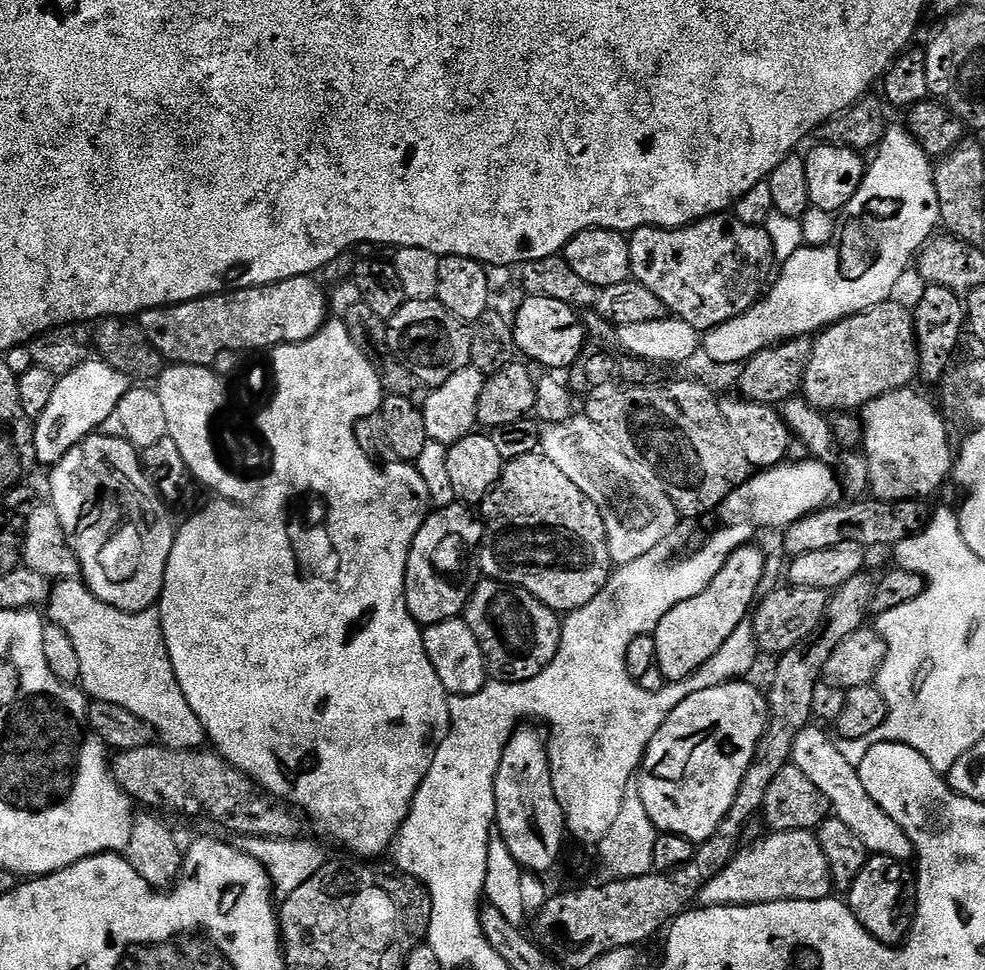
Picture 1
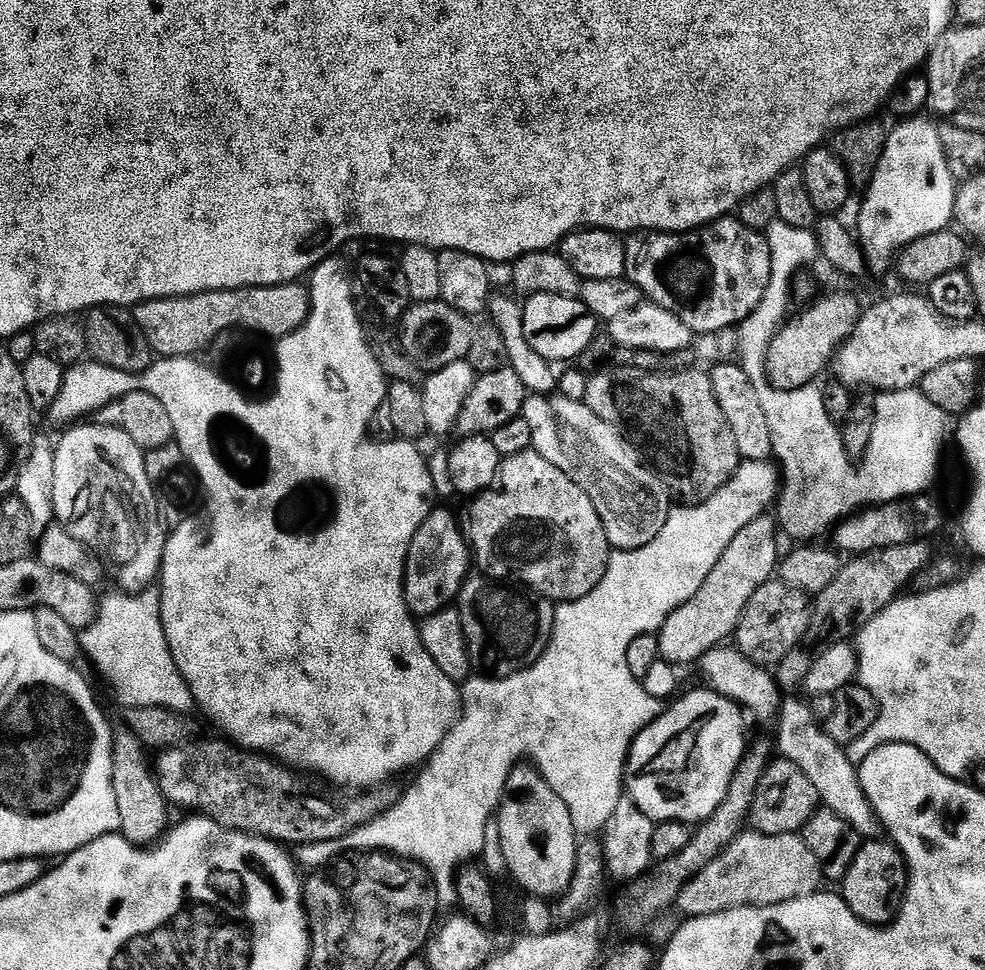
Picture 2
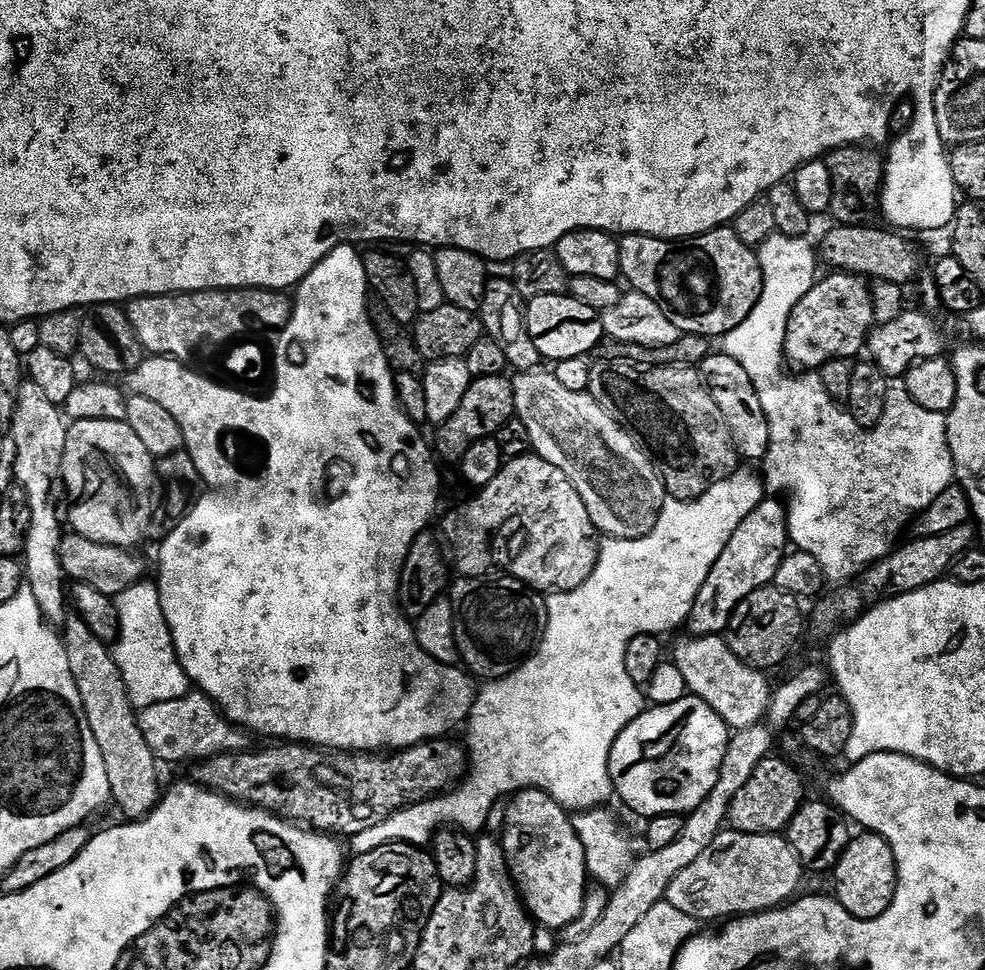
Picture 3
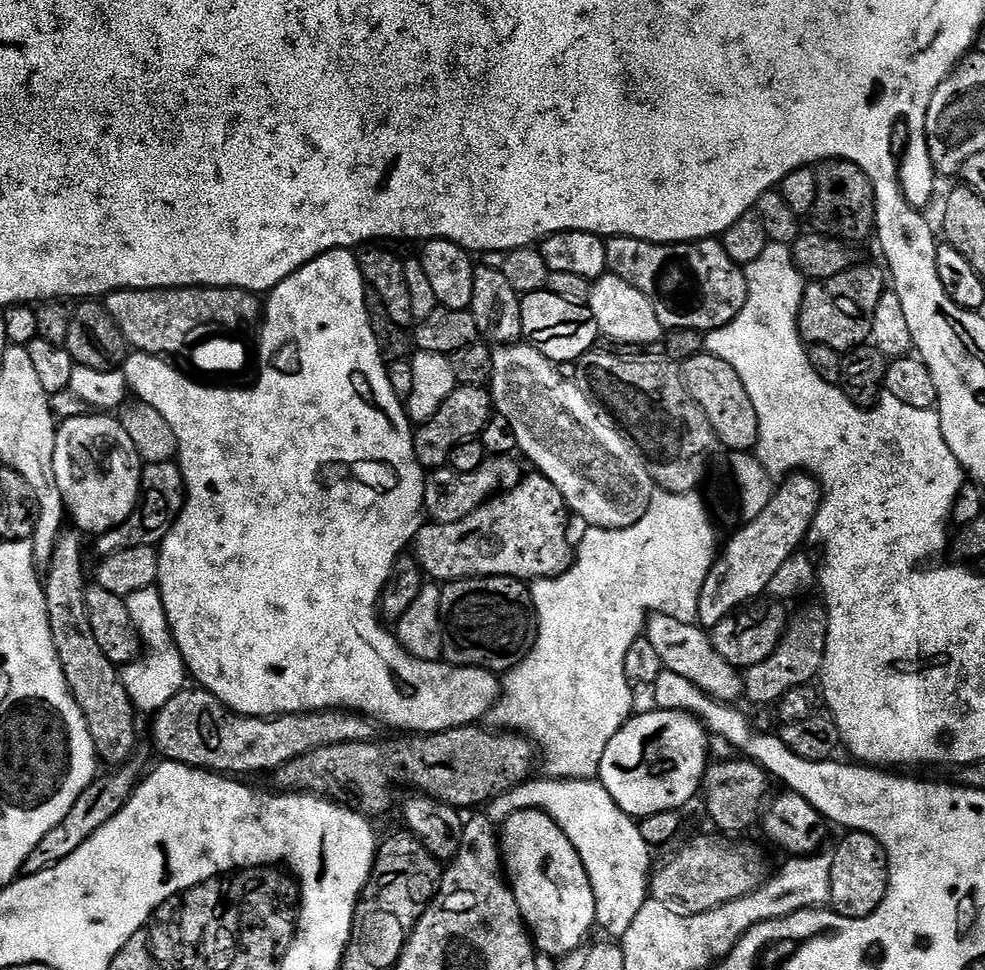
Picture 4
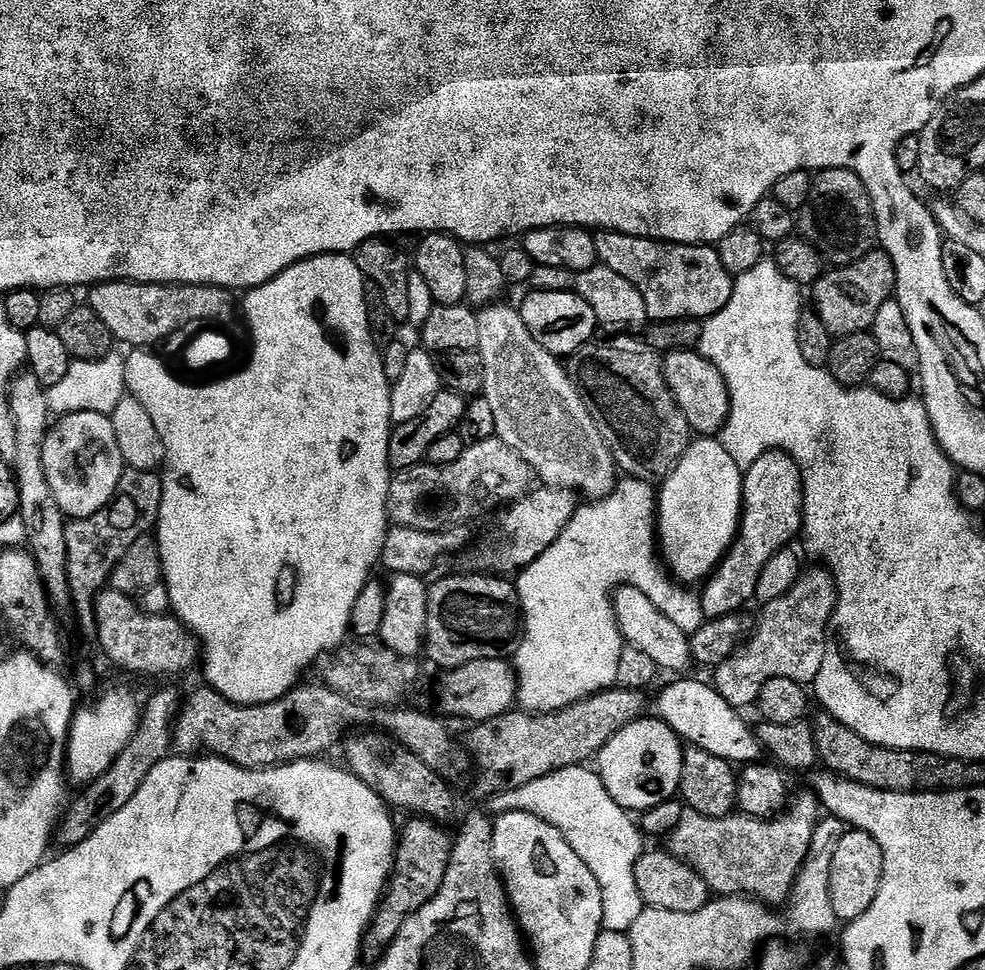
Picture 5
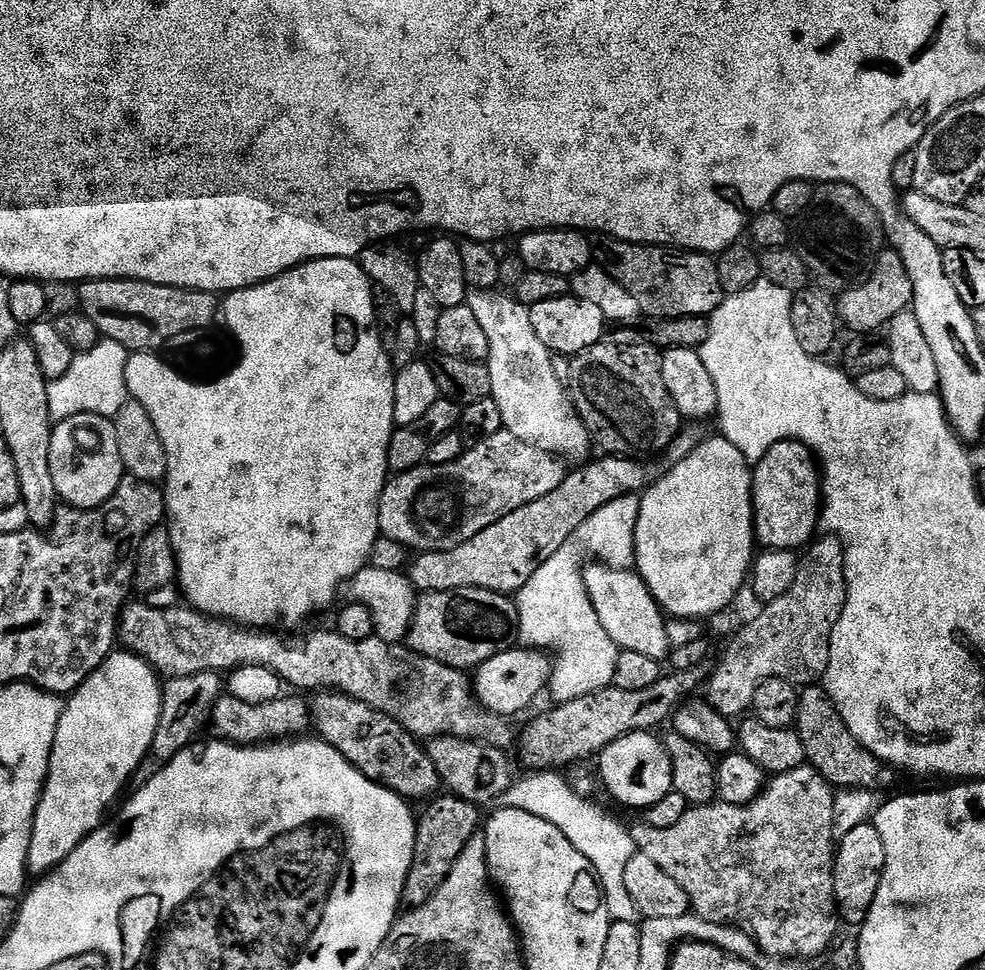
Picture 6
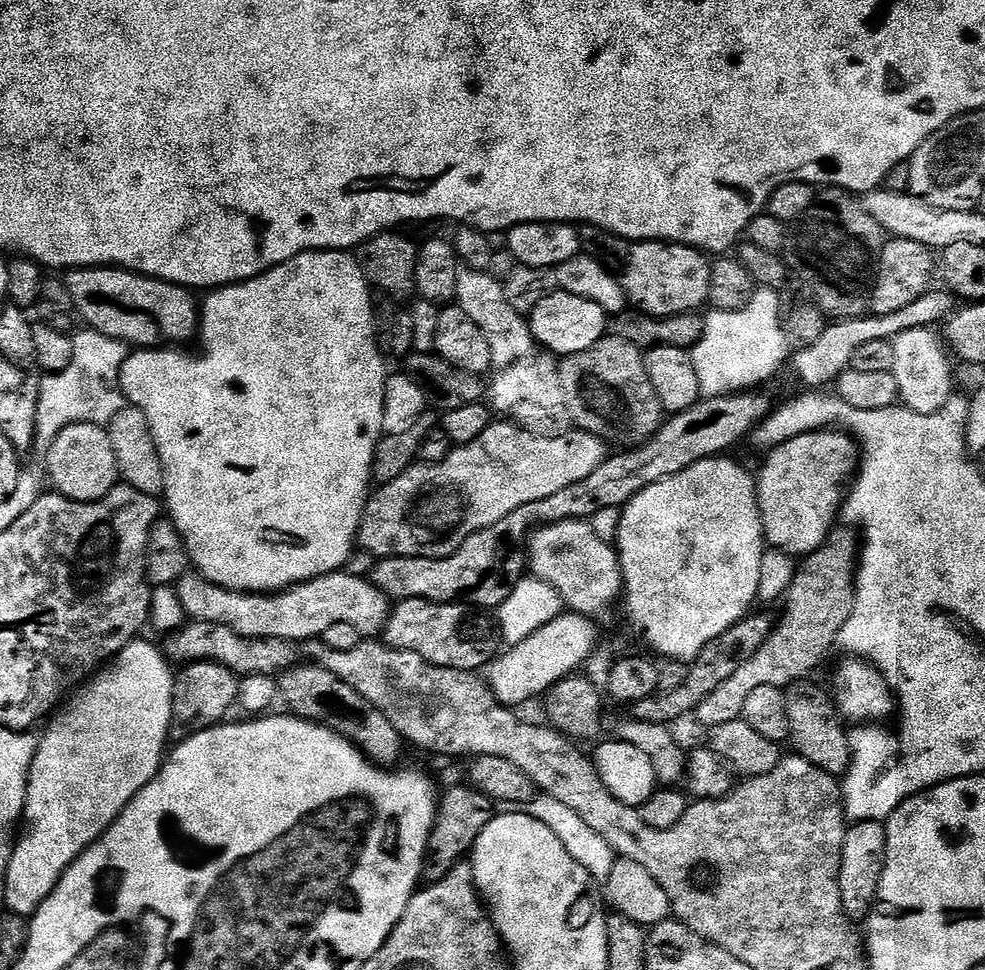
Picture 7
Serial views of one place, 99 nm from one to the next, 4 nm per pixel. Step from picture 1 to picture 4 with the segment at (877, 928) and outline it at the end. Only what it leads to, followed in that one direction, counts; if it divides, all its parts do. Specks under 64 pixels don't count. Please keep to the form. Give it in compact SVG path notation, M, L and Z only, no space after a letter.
M849 831L836 852L831 853L830 870L831 911L846 918L866 918L882 906L888 893L888 855L883 846L865 832Z

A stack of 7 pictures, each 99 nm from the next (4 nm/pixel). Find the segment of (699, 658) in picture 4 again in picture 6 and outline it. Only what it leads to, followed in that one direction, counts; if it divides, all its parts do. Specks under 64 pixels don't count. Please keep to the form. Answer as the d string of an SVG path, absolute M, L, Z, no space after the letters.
M592 562L583 569L582 575L584 588L594 606L594 614L598 614L602 630L606 630L617 648L634 654L646 654L646 658L658 661L663 661L669 655L665 613L639 574L627 568L605 568L602 564Z

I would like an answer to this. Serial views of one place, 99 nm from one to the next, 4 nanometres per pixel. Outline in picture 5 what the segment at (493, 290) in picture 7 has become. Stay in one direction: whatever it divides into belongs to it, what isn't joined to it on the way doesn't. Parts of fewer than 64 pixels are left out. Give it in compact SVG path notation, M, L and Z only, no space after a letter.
M488 306L485 312L479 313L480 318L480 357L484 359L484 390L483 395L487 397L489 403L499 413L498 420L501 425L504 424L508 428L513 428L516 431L516 440L514 439L514 447L520 453L520 457L527 462L533 473L537 477L540 476L545 485L561 490L571 490L581 497L587 498L589 501L597 502L607 499L609 494L615 492L618 483L618 475L616 476L616 460L612 457L612 452L608 449L608 444L604 441L604 436L600 433L601 425L598 423L597 417L590 411L589 405L586 403L583 396L580 395L577 387L572 382L572 377L568 375L565 365L561 363L557 357L550 355L542 346L538 346L538 342L534 342L534 338L530 334L530 330L526 330L526 326L522 322L519 311L513 308L496 308L500 306Z

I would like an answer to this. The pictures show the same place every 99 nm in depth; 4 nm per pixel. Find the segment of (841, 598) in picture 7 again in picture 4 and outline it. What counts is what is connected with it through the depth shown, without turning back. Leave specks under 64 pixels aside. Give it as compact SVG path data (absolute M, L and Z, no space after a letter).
M823 607L804 608L791 617L788 630L778 650L766 658L766 662L758 662L758 666L747 669L743 673L744 696L756 704L772 704L784 695L795 693L803 684L821 675L824 667L824 651L828 641L828 613Z

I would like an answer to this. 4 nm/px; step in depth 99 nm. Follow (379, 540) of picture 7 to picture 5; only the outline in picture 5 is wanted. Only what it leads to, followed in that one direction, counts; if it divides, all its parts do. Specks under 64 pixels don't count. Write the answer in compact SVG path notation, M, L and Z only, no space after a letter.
M500 438L480 440L476 444L467 445L464 453L452 465L438 466L421 462L415 468L397 471L392 489L388 491L388 514L391 523L401 528L413 528L422 532L447 532L450 528L471 525L471 520L480 520L483 516L490 515L495 508L503 509L524 499L533 487L532 480L534 481L534 473L531 466L520 457L520 453L511 443L503 444Z

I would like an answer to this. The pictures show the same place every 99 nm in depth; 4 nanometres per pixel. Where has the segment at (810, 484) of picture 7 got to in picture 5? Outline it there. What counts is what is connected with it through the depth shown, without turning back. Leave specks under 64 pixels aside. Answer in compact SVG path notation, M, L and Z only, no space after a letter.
M764 450L757 455L754 463L747 465L744 477L744 507L740 517L740 531L732 547L728 549L728 555L720 561L720 567L708 578L703 585L704 597L698 600L703 615L708 620L720 620L724 616L731 616L741 611L740 607L749 599L755 597L758 578L762 578L762 570L766 570L766 562L774 558L781 550L789 547L792 540L800 532L804 524L804 496L806 500L806 481L804 473L796 465L794 457L779 450Z

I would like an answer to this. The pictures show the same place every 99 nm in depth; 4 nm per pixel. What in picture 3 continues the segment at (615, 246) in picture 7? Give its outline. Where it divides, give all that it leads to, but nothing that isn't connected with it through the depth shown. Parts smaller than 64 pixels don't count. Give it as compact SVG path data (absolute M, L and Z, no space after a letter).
M725 226L692 236L688 240L663 240L653 236L620 236L620 276L628 279L633 289L650 298L678 326L681 334L698 334L723 338L727 332L742 326L754 310L764 289L760 257L749 244L744 244L735 227Z

